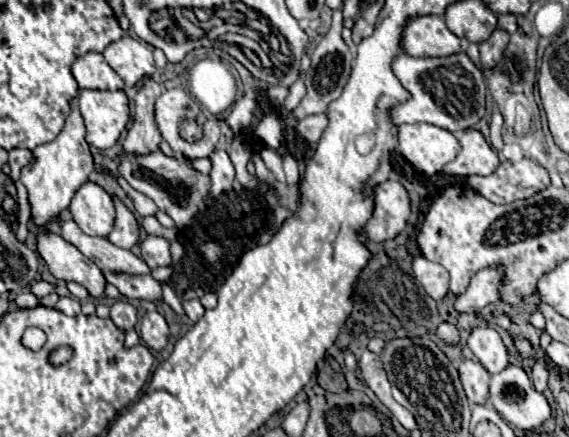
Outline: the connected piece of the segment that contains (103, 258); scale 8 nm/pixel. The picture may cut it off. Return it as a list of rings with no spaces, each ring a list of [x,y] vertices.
[[[74,220],[60,222],[60,234],[64,240],[74,244],[88,260],[92,260],[100,270],[126,272],[126,274],[150,274],[146,262],[134,256],[130,250],[118,248],[106,238],[94,238],[80,230]]]

